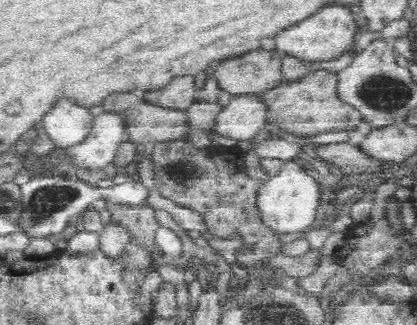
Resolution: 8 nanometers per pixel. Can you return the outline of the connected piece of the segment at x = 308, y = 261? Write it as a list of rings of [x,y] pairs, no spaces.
[[[320,247],[300,252],[300,254],[276,255],[269,263],[269,266],[283,270],[289,277],[303,280],[309,279],[311,275],[317,273],[321,259],[323,259],[323,255]]]

